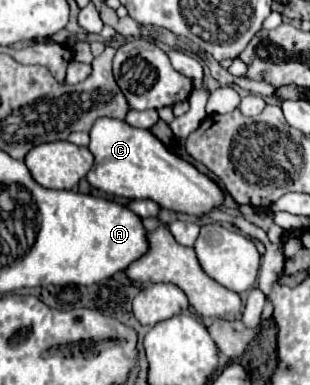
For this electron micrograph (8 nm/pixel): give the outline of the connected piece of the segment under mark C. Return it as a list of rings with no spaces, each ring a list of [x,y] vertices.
[[[98,118],[90,130],[88,148],[94,154],[94,166],[86,178],[94,188],[108,194],[130,200],[148,198],[166,210],[192,216],[206,216],[224,200],[220,188],[212,180],[208,180],[186,160],[172,154],[160,140],[152,136],[150,130],[132,128],[124,120]]]

